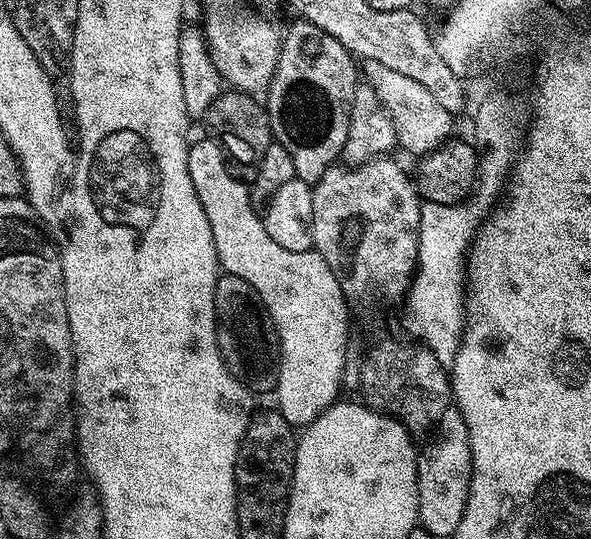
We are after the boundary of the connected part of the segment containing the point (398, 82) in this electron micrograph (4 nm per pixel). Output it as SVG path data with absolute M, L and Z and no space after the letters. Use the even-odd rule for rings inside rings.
M365 62L362 71L366 74L367 82L378 93L382 105L390 113L394 121L394 133L397 144L401 148L405 147L410 154L415 157L423 157L428 152L439 147L442 143L447 143L453 138L452 123L454 117L446 109L442 109L440 102L434 98L434 93L426 89L418 81L413 81L403 73L398 73L394 69L386 69L386 65Z

